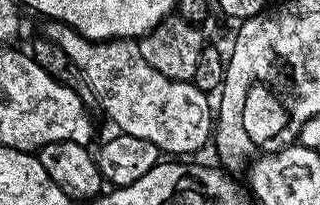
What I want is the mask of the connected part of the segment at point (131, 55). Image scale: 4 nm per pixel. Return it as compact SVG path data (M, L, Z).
M49 21L46 26L44 36L61 47L75 66L79 67L91 91L97 96L96 104L105 108L106 115L118 125L117 129L122 134L145 139L165 155L185 155L181 153L193 153L203 148L208 141L210 144L215 129L215 113L211 105L209 109L210 98L203 90L197 89L192 81L172 81L167 79L167 75L159 75L159 71L155 71L155 67L143 59L140 44L136 40L88 41L60 21Z

